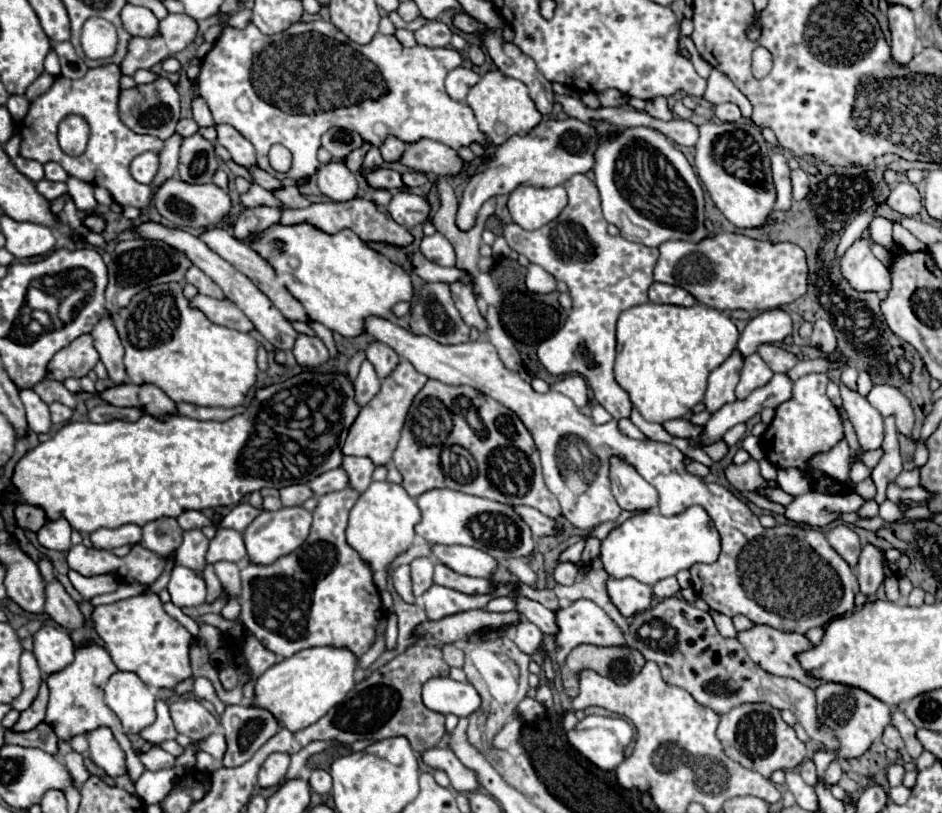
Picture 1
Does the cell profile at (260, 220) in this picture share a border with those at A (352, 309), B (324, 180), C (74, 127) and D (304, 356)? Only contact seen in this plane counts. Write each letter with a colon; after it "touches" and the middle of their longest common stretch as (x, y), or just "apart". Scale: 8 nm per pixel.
A: touches (263, 230)
B: apart
C: apart
D: apart

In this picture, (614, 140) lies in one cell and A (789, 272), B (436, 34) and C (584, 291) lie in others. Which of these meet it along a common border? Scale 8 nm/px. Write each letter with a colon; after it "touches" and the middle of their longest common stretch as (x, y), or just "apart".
A: touches (686, 240)
B: apart
C: touches (600, 199)

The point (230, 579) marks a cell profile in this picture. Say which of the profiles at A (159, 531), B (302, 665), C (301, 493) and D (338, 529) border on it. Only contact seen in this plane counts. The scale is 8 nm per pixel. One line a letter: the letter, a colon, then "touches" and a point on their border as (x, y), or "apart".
A: apart
B: apart
C: apart
D: touches (239, 580)

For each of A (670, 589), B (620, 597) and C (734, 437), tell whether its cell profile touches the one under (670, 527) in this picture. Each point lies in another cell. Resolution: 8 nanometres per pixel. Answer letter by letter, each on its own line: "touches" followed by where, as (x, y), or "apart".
A: touches (662, 579)
B: touches (631, 577)
C: apart

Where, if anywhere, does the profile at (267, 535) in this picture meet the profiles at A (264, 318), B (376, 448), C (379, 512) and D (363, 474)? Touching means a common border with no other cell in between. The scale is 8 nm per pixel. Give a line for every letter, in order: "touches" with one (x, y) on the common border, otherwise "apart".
A: apart
B: apart
C: apart
D: apart

